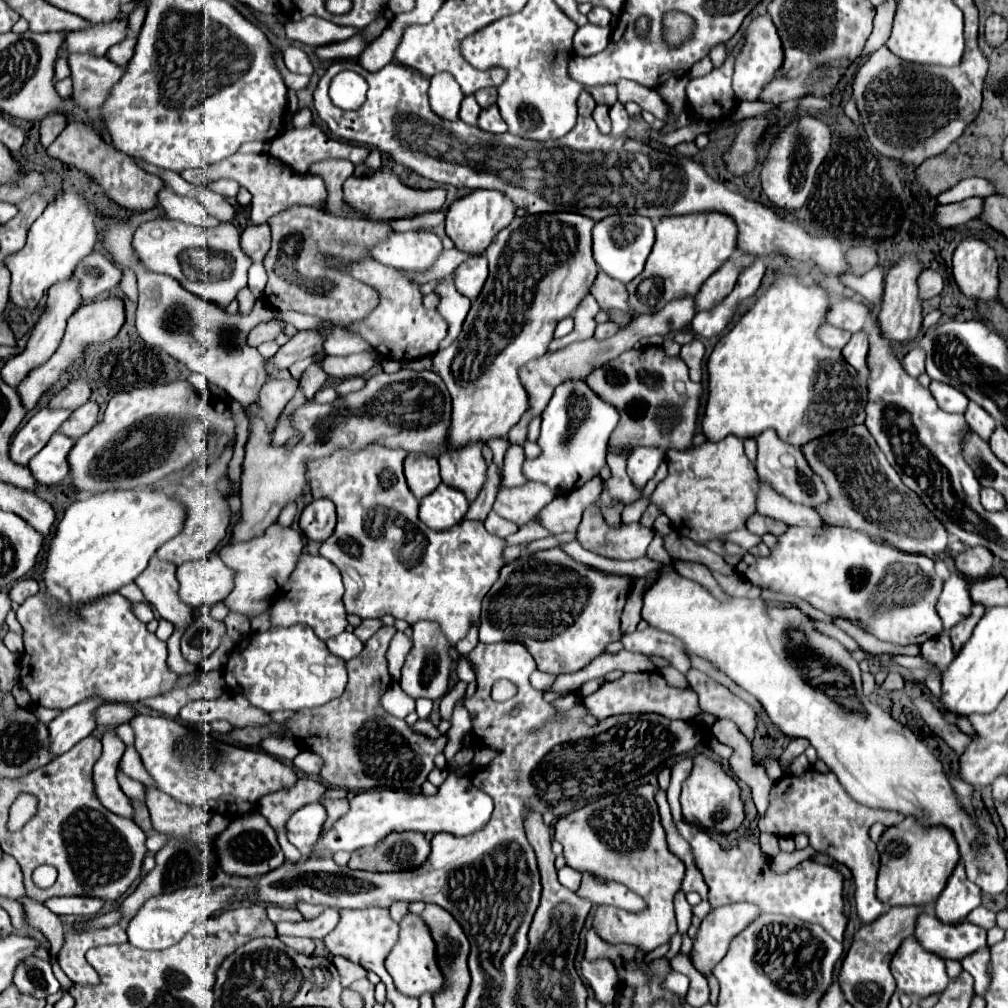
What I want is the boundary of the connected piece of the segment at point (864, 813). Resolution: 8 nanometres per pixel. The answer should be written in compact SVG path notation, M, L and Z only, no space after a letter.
M806 770L800 776L782 776L774 782L768 796L768 810L758 820L760 832L770 832L778 838L806 834L810 846L822 854L836 858L846 864L856 882L856 908L862 922L874 922L882 912L884 904L876 898L876 874L878 874L878 850L870 840L868 830L874 822L902 822L904 816L886 810L872 810L868 806L852 800L840 786L834 772L822 774L816 770Z

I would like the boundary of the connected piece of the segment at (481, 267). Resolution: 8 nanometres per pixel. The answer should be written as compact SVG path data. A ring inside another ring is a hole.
M486 256L470 258L456 268L456 288L460 294L476 300L484 282L488 278L488 260Z

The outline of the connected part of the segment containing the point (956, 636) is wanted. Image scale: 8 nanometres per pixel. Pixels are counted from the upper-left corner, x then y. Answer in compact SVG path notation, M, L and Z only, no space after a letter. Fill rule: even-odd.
M972 606L972 614L956 624L952 630L950 630L950 638L952 638L952 646L954 646L954 652L960 652L960 648L968 642L968 638L972 636L972 630L976 626L976 622L980 620L980 616L984 614L984 608L982 606Z

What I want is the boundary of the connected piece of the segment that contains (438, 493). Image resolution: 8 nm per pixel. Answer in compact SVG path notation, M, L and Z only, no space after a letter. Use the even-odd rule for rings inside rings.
M440 484L432 494L420 500L418 516L430 530L448 530L468 512L464 494Z

